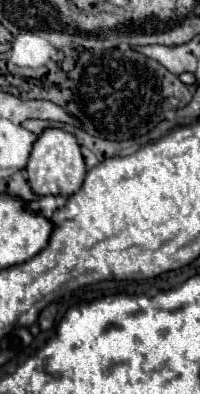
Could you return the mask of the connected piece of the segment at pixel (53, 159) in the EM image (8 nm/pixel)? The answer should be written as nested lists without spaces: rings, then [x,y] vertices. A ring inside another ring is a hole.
[[[60,128],[44,130],[32,148],[30,160],[26,164],[26,172],[28,172],[30,188],[40,196],[48,196],[48,194],[72,196],[74,192],[78,192],[86,176],[86,164],[80,146],[76,142],[76,136]]]

